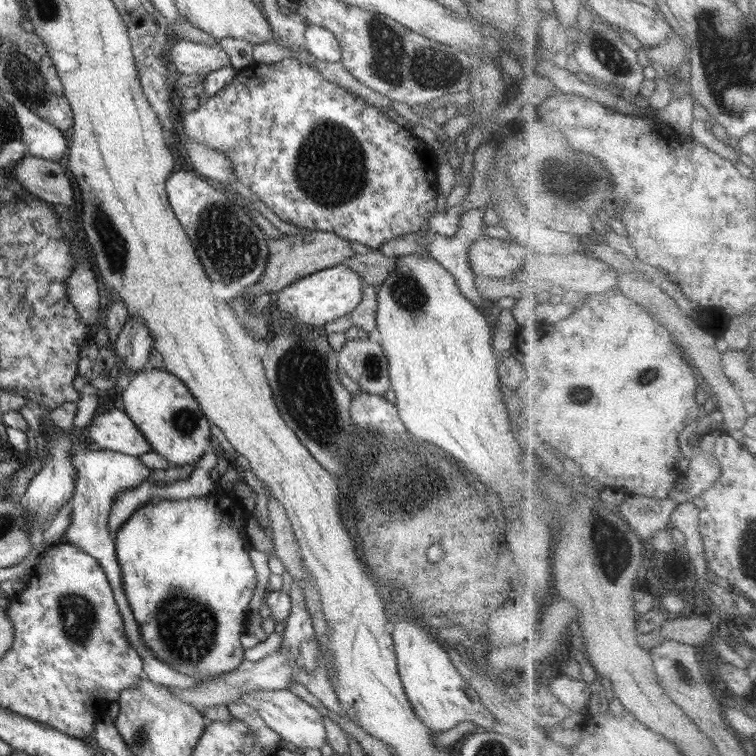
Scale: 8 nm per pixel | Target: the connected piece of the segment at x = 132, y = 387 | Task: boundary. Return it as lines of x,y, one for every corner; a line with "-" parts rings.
147,367
134,372
122,399
124,412
146,437
152,450
166,458
170,466
197,462
210,449
210,421
182,380
164,368

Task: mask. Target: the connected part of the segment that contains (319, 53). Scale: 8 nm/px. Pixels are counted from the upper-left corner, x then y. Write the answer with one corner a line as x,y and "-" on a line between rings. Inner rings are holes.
308,25
305,32
306,50
318,60
338,62
341,60
341,48
338,40
330,30

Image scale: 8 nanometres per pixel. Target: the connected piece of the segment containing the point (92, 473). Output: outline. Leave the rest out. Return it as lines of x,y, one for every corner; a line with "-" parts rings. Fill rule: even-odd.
85,448
79,452
77,451
74,456
72,456
72,463
74,463
74,467
76,467
74,492
71,498
72,502
74,502
74,509
70,523
62,535
62,538
60,538
60,543
74,544
74,546
82,548
86,554
94,556
101,564
110,583
110,587
112,587
114,600
120,610
122,620
124,620
126,637
130,645
142,656
143,670
148,679
158,685
176,687
184,690
197,685
200,686
201,681
197,677
183,675
172,669
168,664
164,664
158,660
152,653
152,650
146,647
144,642
142,642
139,625
136,622
134,613
132,613
132,609
130,609
130,604
124,593
124,587
122,587
122,575
120,575
122,567
118,564
118,557
116,557
116,532
112,532
108,528
109,512
114,498
128,488
138,487
138,485
142,484
142,482
152,475
153,470
144,466
144,463
140,461
140,457
98,448

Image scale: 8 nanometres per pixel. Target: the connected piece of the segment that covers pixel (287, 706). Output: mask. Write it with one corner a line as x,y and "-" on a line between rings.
288,689
248,691
248,693
240,695
239,702
254,708
271,730
274,730
285,741
295,744
297,748
303,748
304,750
318,748
321,750
322,744
327,741
324,720
320,711

